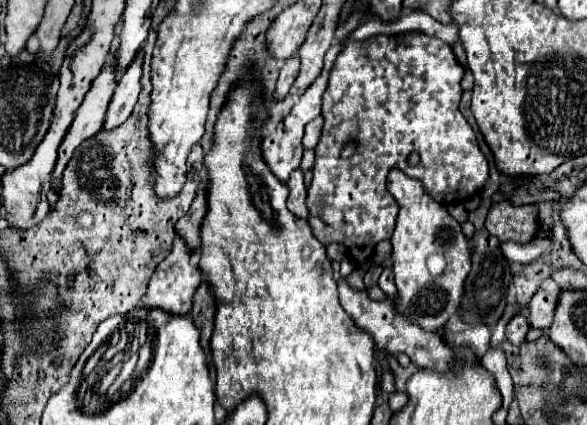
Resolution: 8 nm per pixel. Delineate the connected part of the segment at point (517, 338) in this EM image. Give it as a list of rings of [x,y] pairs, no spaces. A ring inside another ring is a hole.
[[[513,315],[511,321],[505,327],[505,337],[509,343],[513,345],[521,345],[525,341],[525,333],[527,333],[529,325],[527,325],[527,317],[525,315]]]

